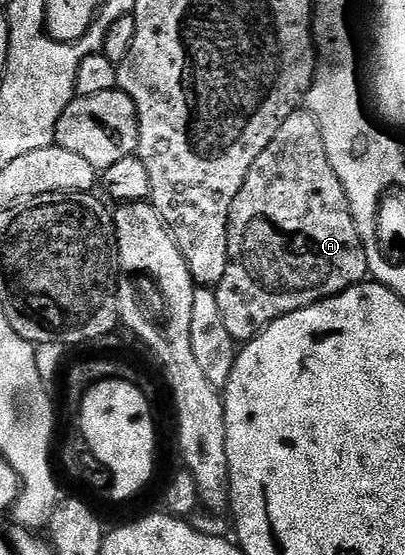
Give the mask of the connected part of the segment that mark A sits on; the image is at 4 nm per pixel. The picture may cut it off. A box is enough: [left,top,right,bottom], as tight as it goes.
[216,107,369,342]

